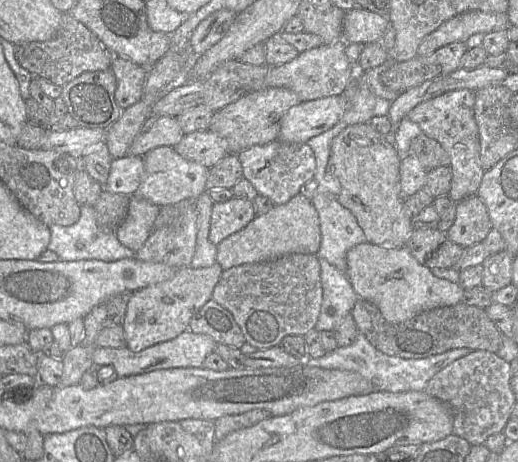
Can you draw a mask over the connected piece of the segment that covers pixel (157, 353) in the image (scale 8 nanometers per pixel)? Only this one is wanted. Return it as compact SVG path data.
M186 330L172 340L155 344L140 352L132 352L127 347L96 347L93 353L93 363L112 366L119 377L144 374L160 369L200 368L203 366L205 358L214 352L216 346L217 342L211 336Z

